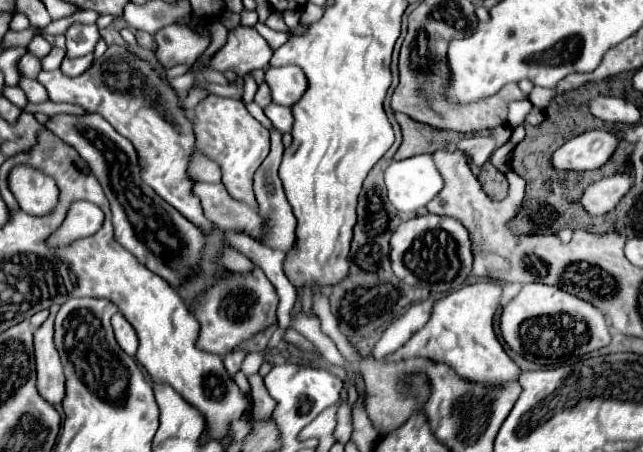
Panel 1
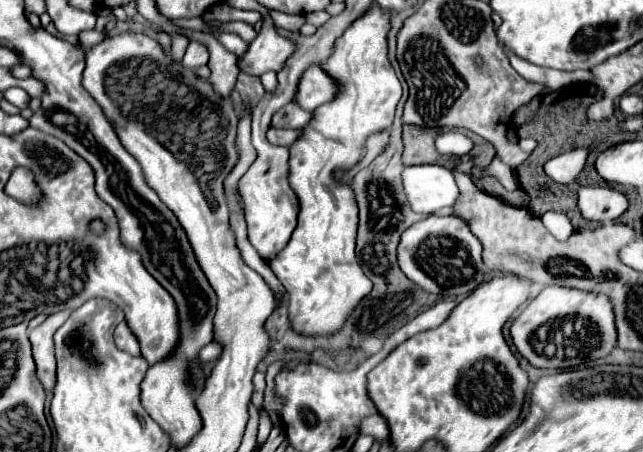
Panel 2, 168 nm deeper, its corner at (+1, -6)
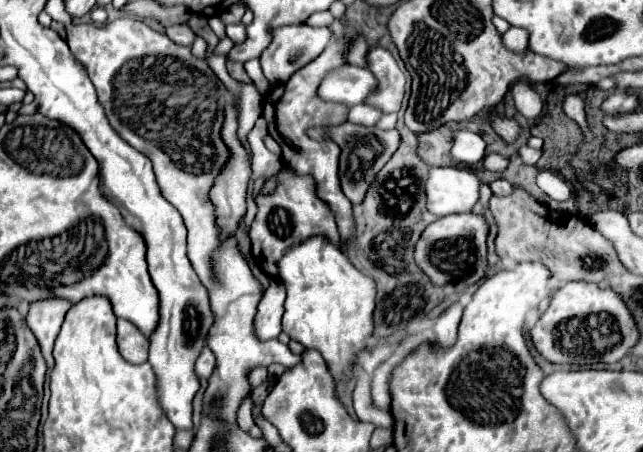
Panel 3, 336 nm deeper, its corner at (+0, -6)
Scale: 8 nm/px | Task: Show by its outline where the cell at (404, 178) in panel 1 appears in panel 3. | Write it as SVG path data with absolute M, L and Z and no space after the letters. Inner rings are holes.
M454 166L446 168L430 168L426 178L426 208L434 216L448 216L456 212L470 212L478 200L480 180L470 170L458 170Z

